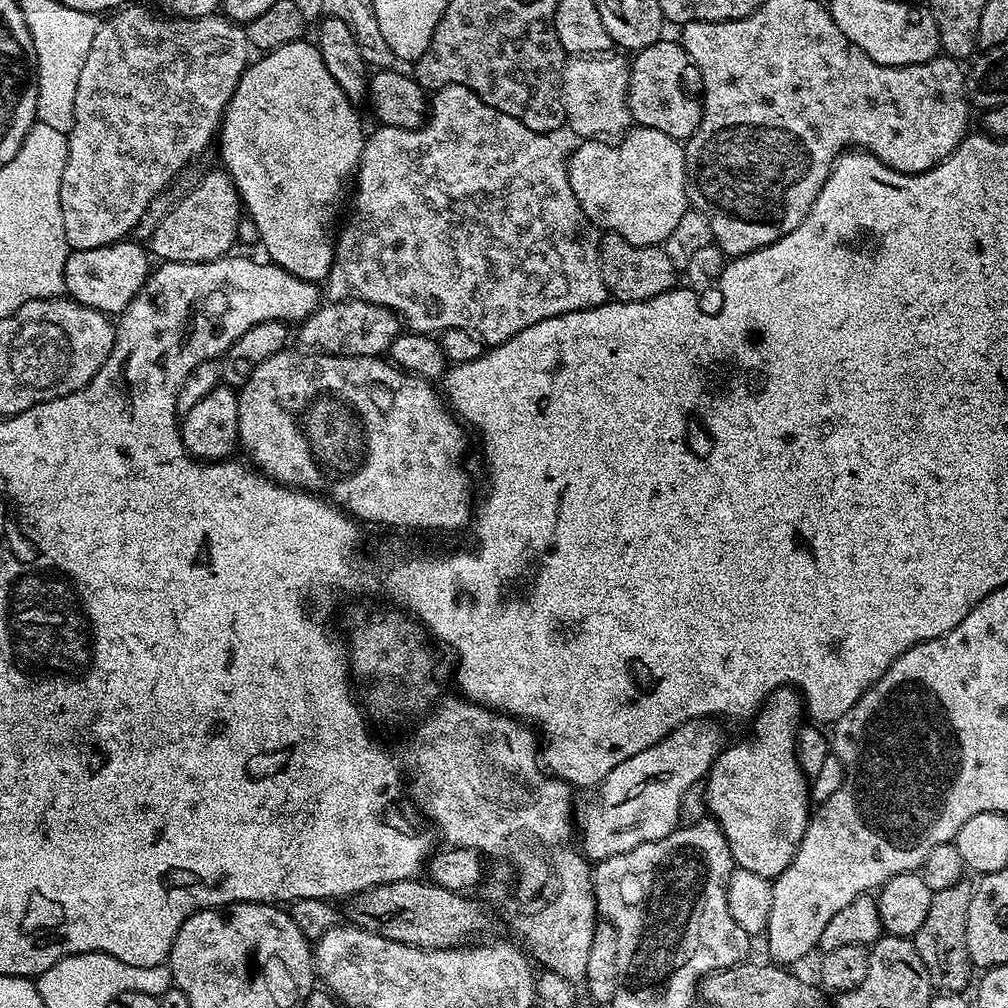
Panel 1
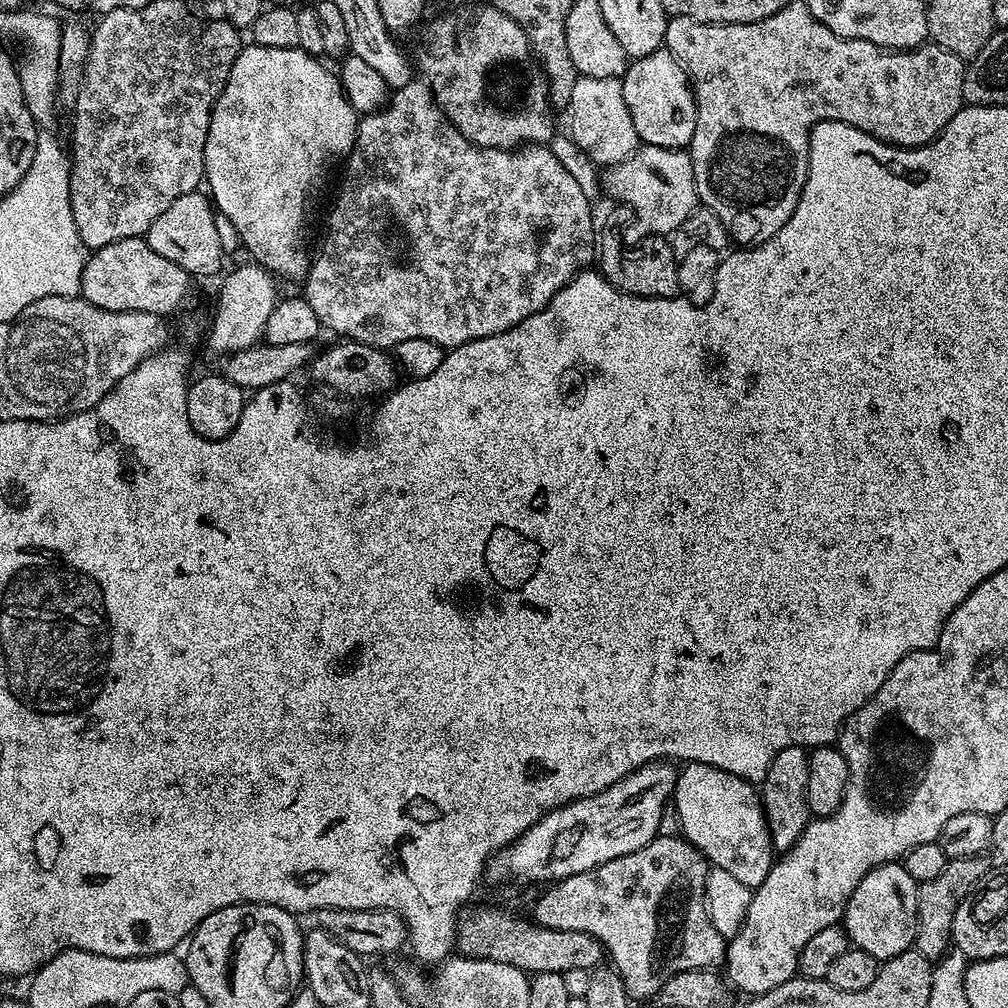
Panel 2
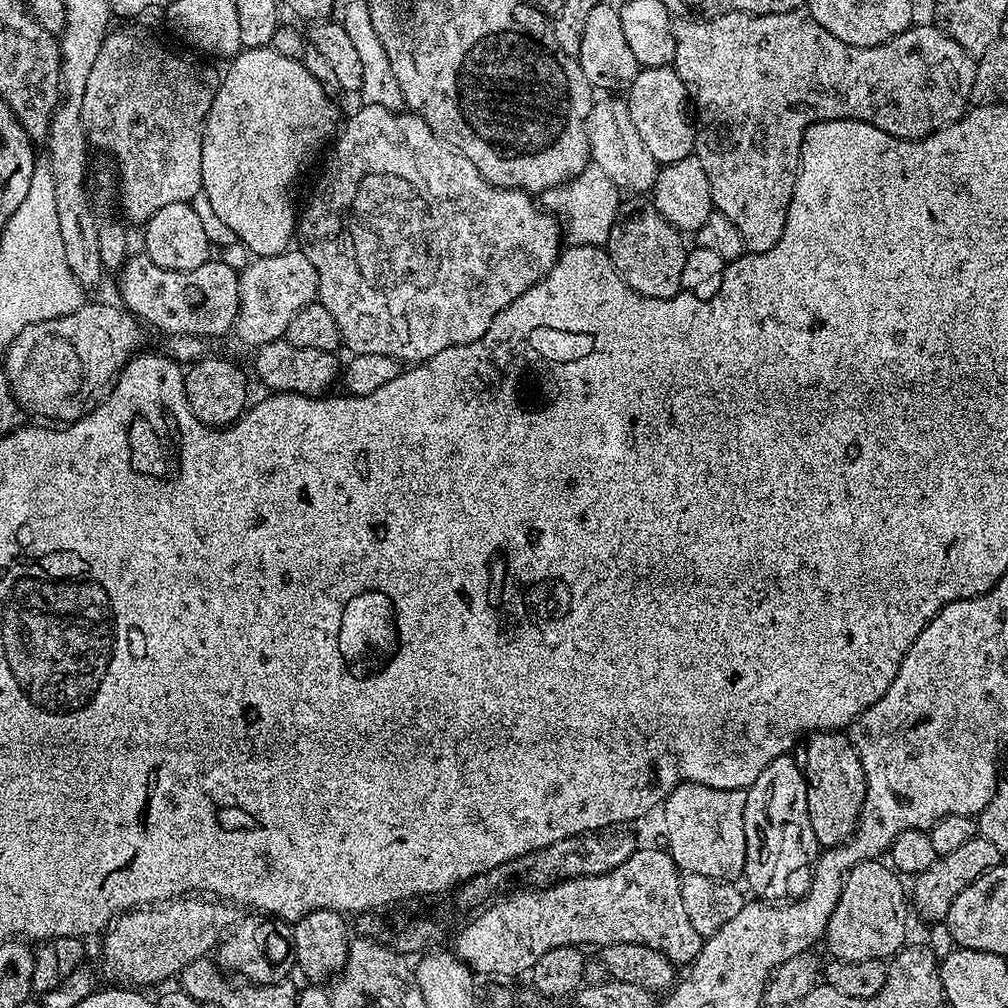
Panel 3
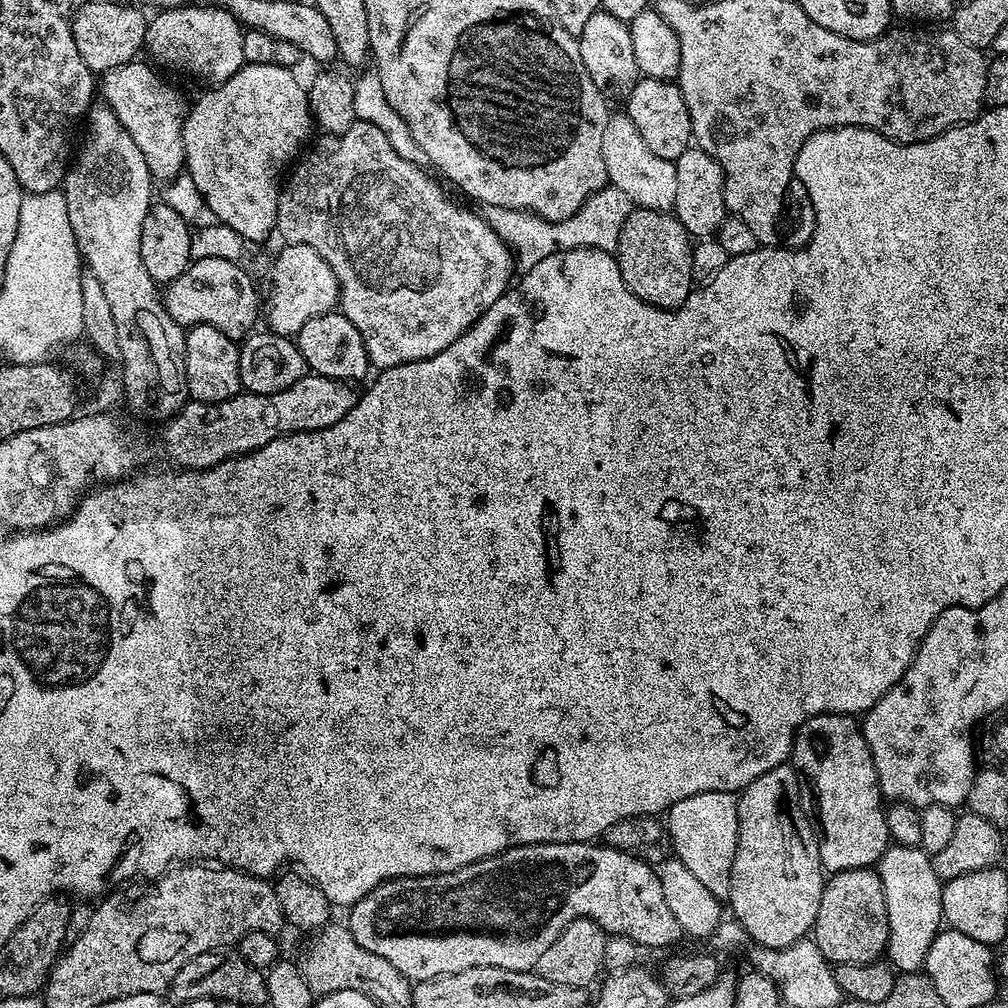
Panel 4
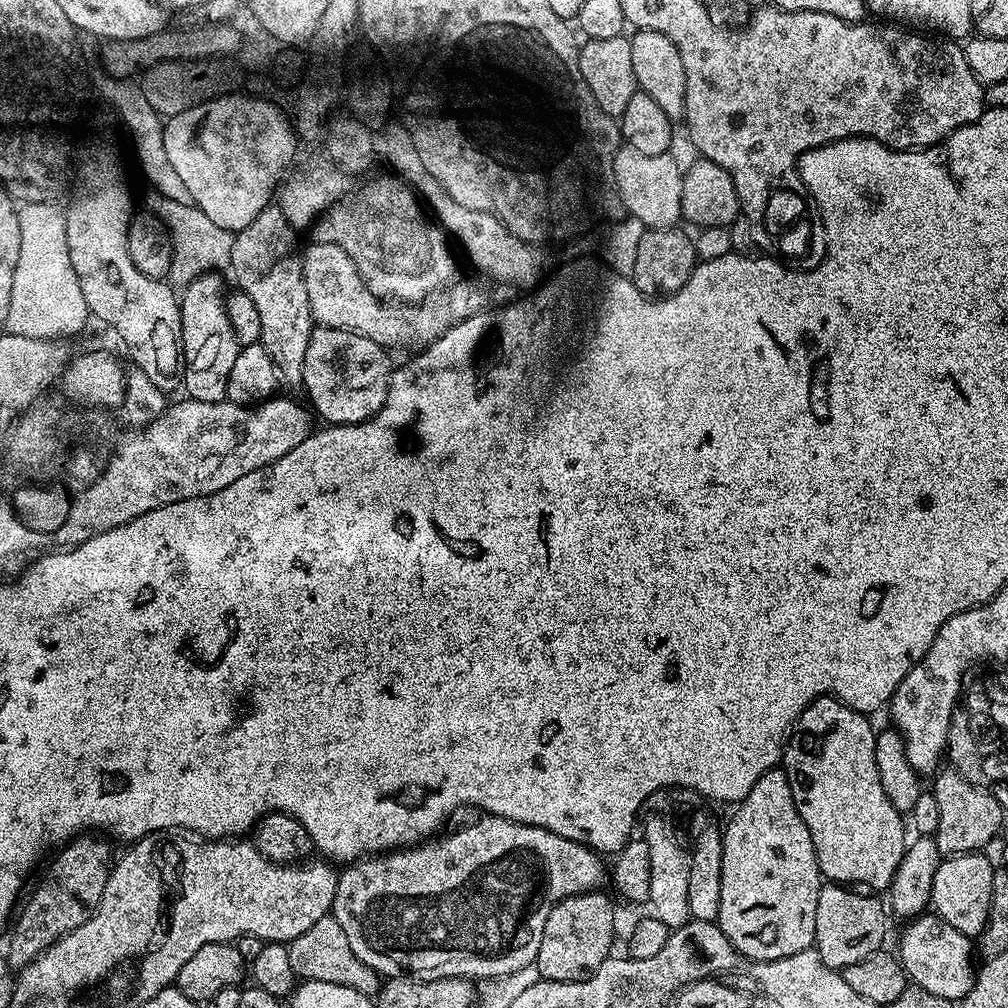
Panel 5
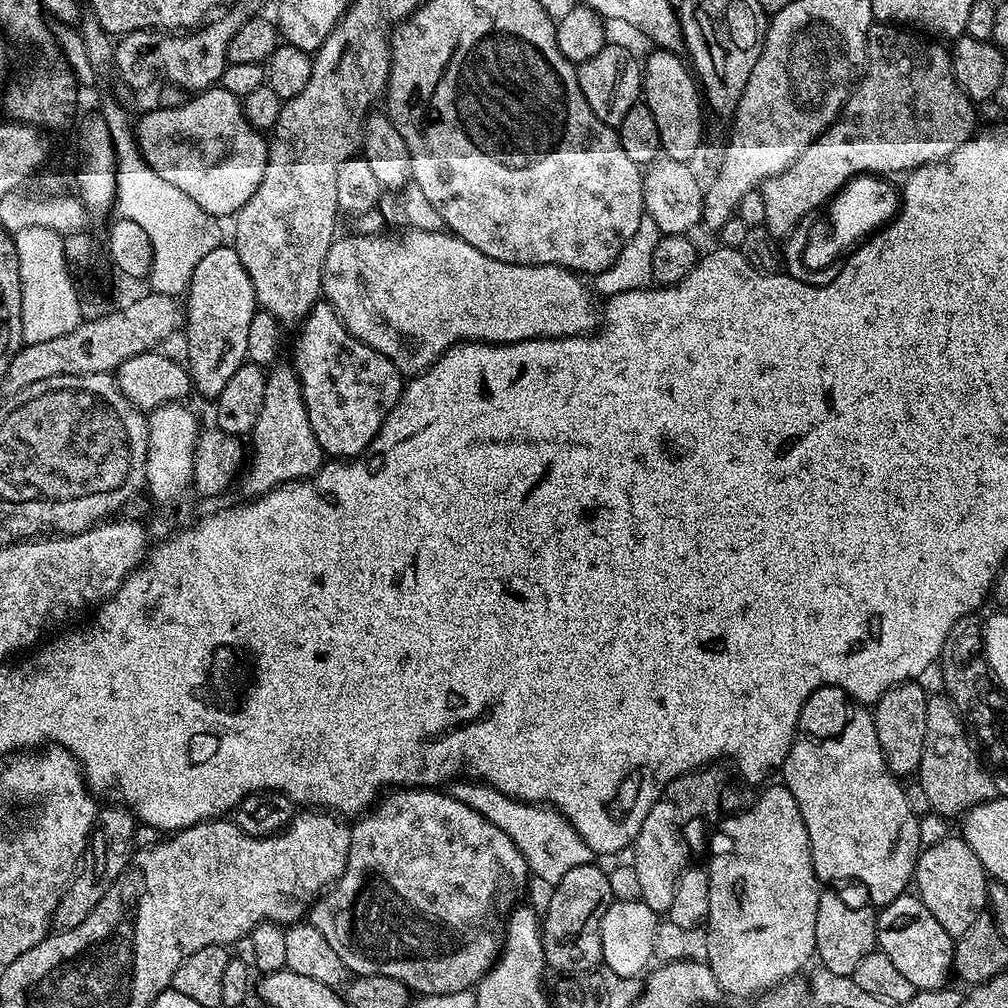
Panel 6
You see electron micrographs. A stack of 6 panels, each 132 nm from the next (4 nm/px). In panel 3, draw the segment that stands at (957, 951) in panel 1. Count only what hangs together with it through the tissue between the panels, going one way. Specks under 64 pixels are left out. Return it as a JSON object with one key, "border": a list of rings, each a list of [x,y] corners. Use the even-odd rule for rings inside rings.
{"border":[[[979,834],[970,842],[964,843],[959,850],[954,850],[951,854],[937,856],[935,862],[927,870],[922,870],[910,884],[910,904],[922,919],[927,922],[947,921],[950,914],[950,906],[954,906],[954,898],[970,886],[984,872],[989,872],[991,868],[997,868],[1002,863],[998,850],[995,846],[986,842]]]}

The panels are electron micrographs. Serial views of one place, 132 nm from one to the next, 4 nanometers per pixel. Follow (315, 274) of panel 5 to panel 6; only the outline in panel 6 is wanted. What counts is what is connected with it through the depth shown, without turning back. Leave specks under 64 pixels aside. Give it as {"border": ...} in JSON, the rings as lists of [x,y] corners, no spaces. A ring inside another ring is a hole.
{"border":[[[409,227],[407,231],[401,234],[400,240],[396,236],[384,236],[385,234],[341,235],[332,241],[330,250],[326,254],[322,278],[320,279],[323,299],[331,304],[340,321],[346,326],[348,333],[354,338],[361,340],[362,343],[368,344],[374,350],[378,350],[378,354],[390,358],[390,362],[394,362],[396,369],[405,377],[419,376],[421,372],[424,372],[434,363],[436,357],[441,356],[453,344],[461,342],[513,344],[523,340],[582,336],[591,333],[597,327],[596,304],[592,301],[593,293],[590,291],[590,288],[590,293],[588,293],[587,286],[580,281],[583,279],[577,273],[561,268],[558,264],[511,264],[510,262],[498,262],[494,258],[482,254],[482,250],[474,250],[474,246],[470,246],[470,242],[452,235],[451,231],[448,230],[427,232],[426,230]]]}

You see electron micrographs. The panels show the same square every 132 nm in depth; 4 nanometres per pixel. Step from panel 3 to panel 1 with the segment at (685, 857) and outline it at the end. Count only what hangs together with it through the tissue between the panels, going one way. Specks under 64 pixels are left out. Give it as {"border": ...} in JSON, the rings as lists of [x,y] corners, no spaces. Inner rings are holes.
{"border":[[[775,688],[751,721],[752,744],[732,744],[729,748],[727,745],[720,751],[702,788],[711,819],[726,834],[735,867],[769,878],[780,876],[790,866],[810,819],[810,780],[796,761],[796,733],[802,724],[800,712],[802,716],[802,697],[797,689]]]}

